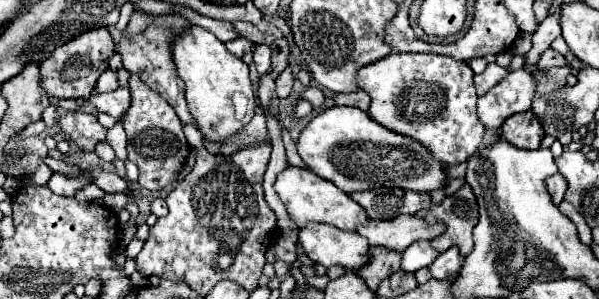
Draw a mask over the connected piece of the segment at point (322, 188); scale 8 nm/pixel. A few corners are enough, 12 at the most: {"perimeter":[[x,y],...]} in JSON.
{"perimeter":[[287,167],[275,191],[297,227],[355,231],[367,213],[331,181]]}

